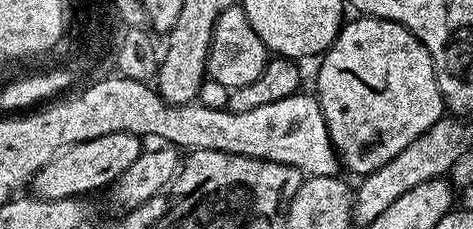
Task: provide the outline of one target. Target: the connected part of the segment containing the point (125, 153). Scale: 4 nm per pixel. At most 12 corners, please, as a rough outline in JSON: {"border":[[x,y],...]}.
{"border":[[102,134],[60,151],[30,181],[42,200],[84,198],[126,174],[141,137]]}

